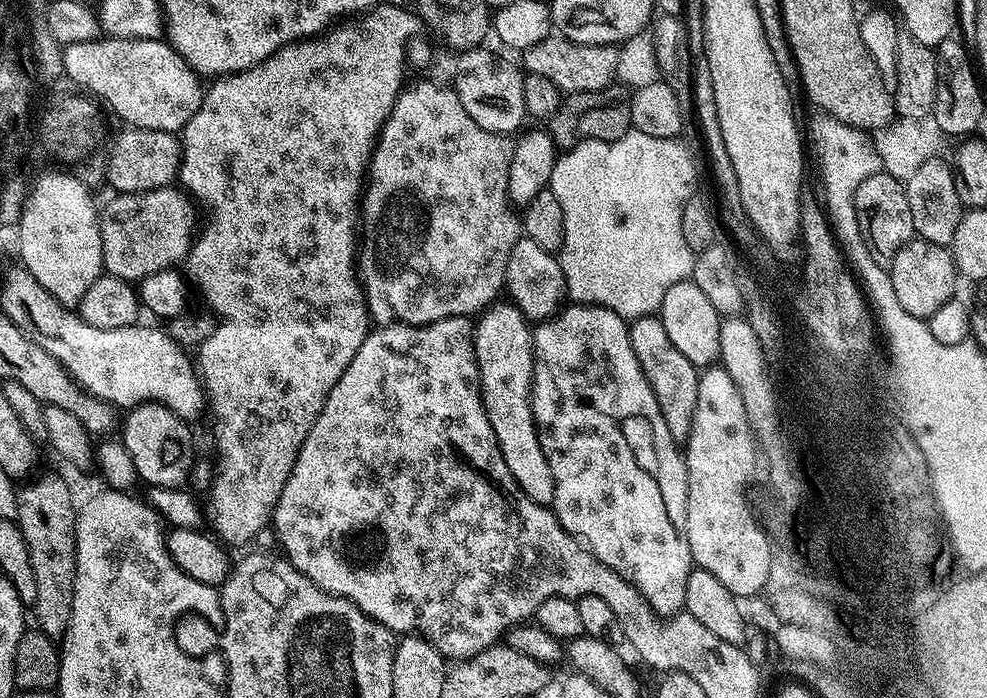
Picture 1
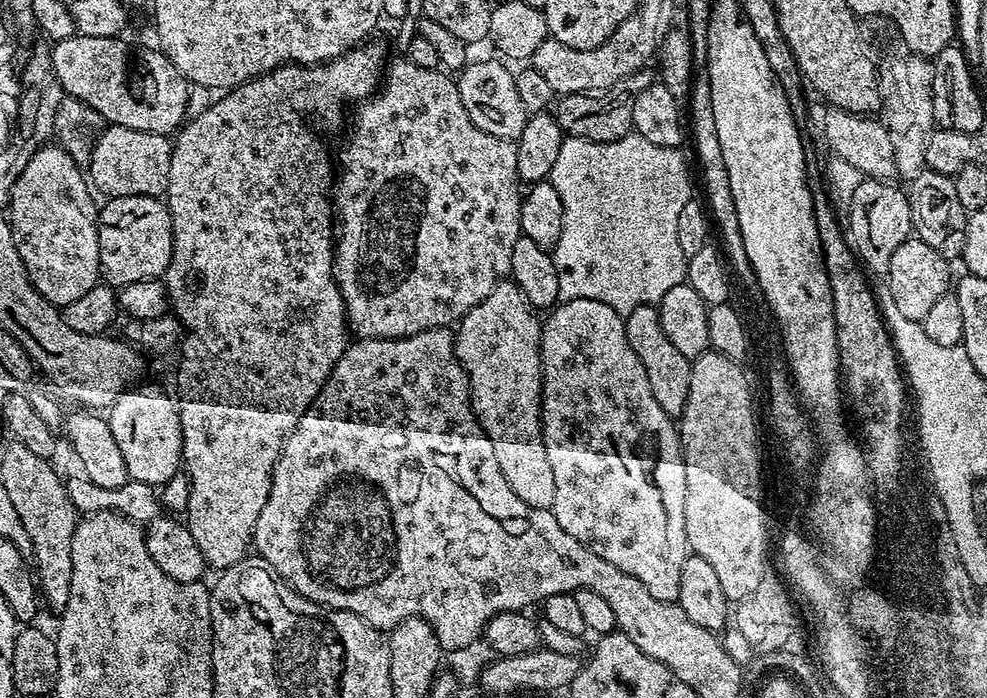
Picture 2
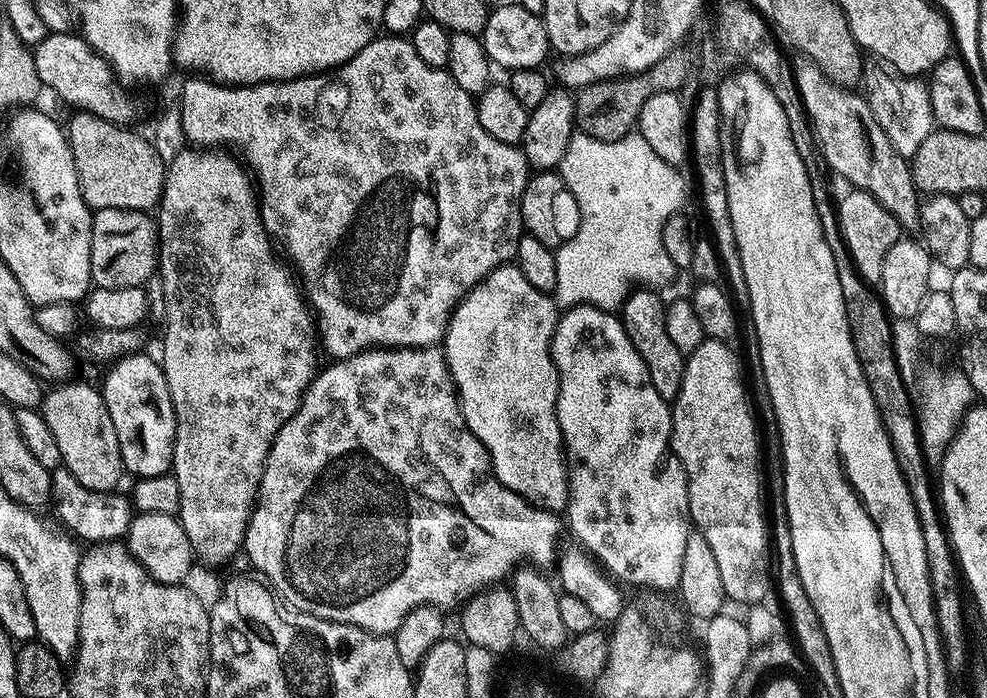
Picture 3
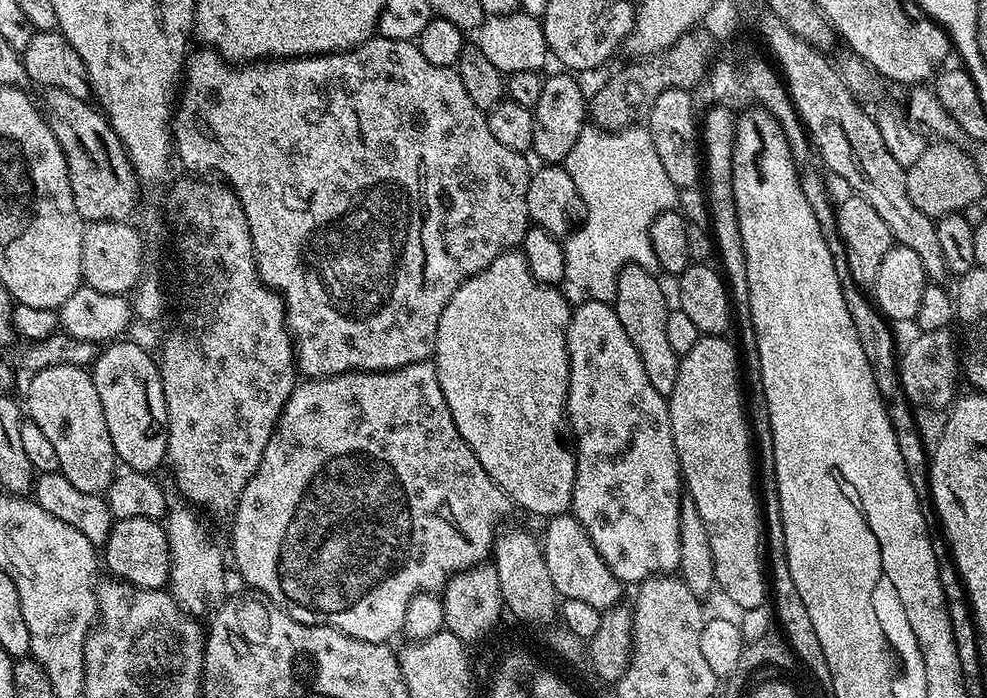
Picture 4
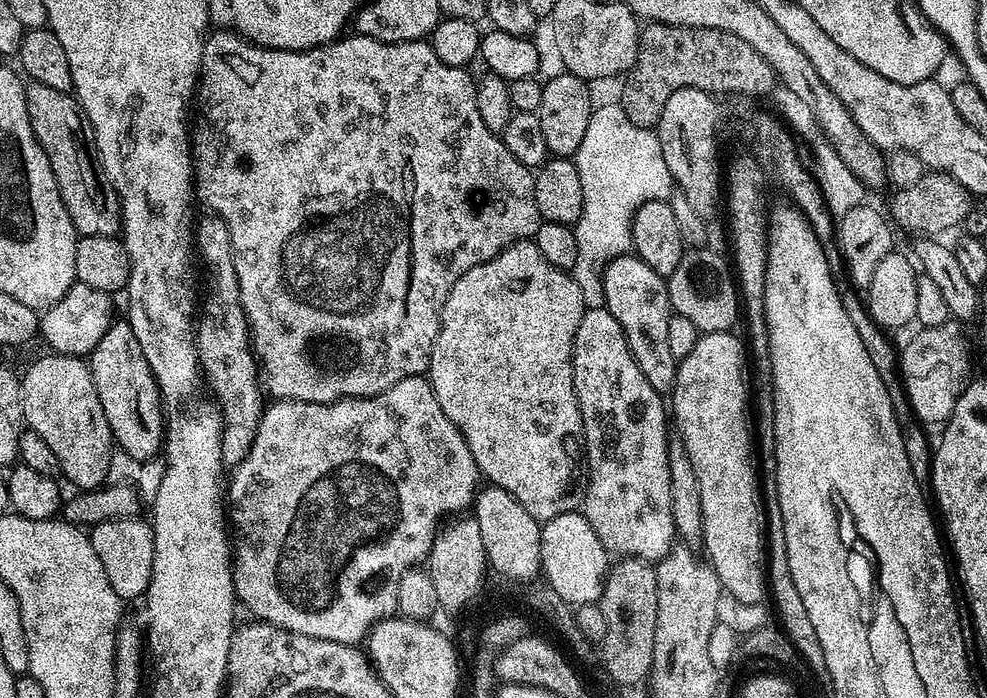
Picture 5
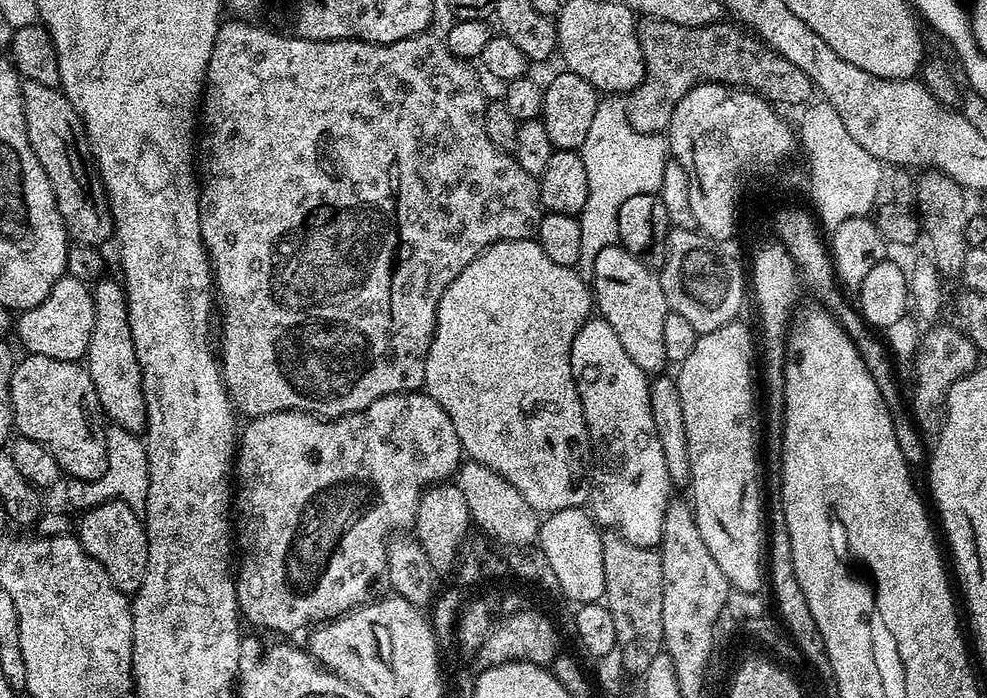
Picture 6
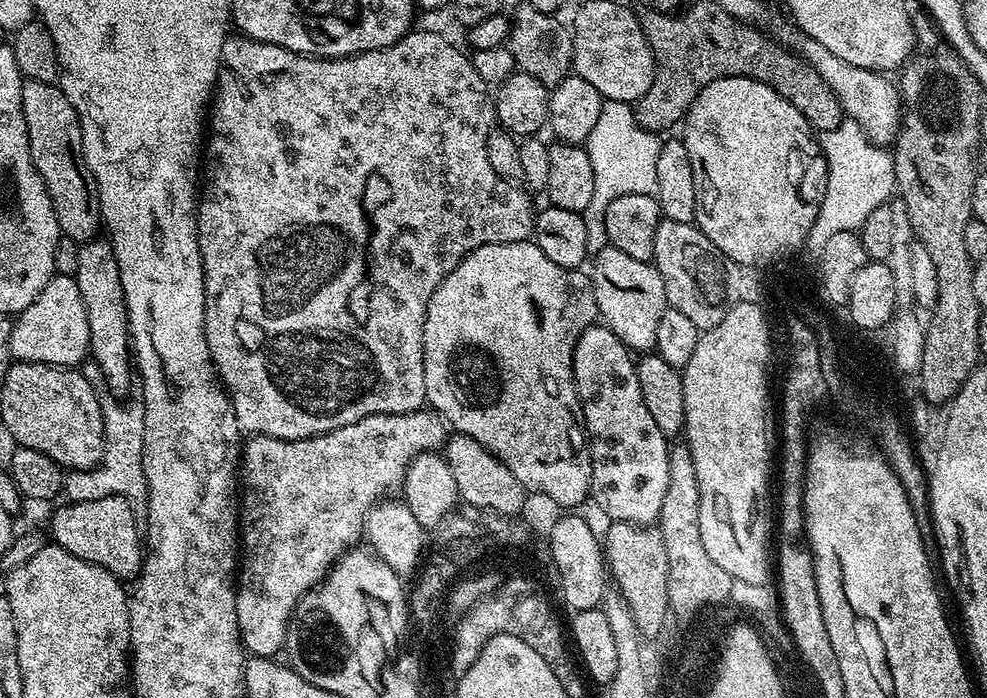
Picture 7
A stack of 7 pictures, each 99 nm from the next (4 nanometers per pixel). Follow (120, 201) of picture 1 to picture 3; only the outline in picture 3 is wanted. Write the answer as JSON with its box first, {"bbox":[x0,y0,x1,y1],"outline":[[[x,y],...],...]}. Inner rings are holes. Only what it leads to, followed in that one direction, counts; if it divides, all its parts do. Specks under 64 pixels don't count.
{"bbox":[90,208,158,290],"outline":[[[97,208],[92,213],[90,234],[90,274],[95,287],[106,290],[126,290],[147,285],[147,280],[158,272],[158,224],[148,212],[122,210],[121,208]]]}

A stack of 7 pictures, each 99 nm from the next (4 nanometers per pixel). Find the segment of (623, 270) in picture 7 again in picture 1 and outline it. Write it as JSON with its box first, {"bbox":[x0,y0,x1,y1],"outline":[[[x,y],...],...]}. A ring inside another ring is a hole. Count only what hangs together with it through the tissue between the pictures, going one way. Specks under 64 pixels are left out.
{"bbox":[628,315,700,442],"outline":[[[659,315],[640,316],[631,321],[628,333],[638,366],[642,366],[642,374],[646,374],[650,390],[654,390],[654,398],[658,398],[658,410],[662,410],[662,418],[666,418],[666,430],[670,430],[670,438],[678,442],[687,441],[690,426],[694,422],[694,406],[698,406],[700,372],[690,362],[690,358],[685,358],[678,346],[670,342],[666,326],[662,326]]]}

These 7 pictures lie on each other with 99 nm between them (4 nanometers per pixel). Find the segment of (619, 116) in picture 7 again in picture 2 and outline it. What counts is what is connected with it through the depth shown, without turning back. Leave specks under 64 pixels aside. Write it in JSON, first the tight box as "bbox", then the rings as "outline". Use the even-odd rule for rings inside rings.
{"bbox":[550,134,694,314],"outline":[[[635,134],[623,136],[622,139],[609,144],[596,144],[592,140],[583,140],[577,136],[565,138],[562,142],[562,150],[558,150],[558,158],[554,161],[554,170],[550,177],[554,190],[558,190],[558,198],[562,198],[564,211],[562,238],[558,238],[555,248],[551,249],[554,270],[558,270],[558,294],[561,301],[590,298],[594,302],[602,302],[610,306],[615,312],[626,314],[638,306],[659,305],[666,290],[685,283],[686,257],[682,254],[682,246],[678,246],[678,214],[682,214],[682,206],[686,206],[686,202],[693,199],[694,192],[692,192],[692,180],[688,177],[688,164],[684,161],[682,153],[683,151],[674,148],[654,146],[654,142],[646,142],[646,138]]]}

